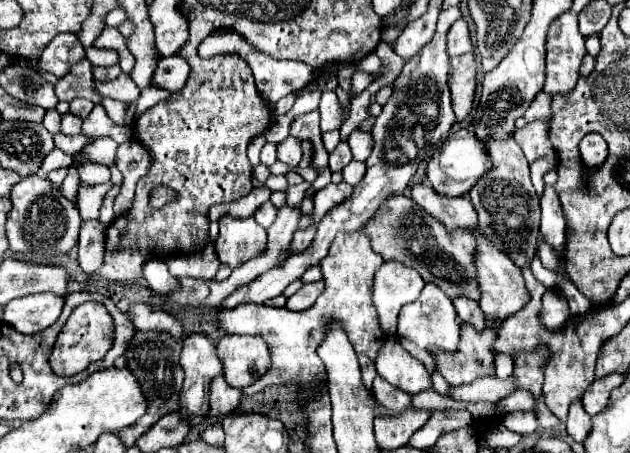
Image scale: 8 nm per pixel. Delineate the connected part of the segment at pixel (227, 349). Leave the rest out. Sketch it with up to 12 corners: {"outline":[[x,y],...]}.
{"outline":[[224,336],[216,354],[242,390],[270,368],[262,338]]}

